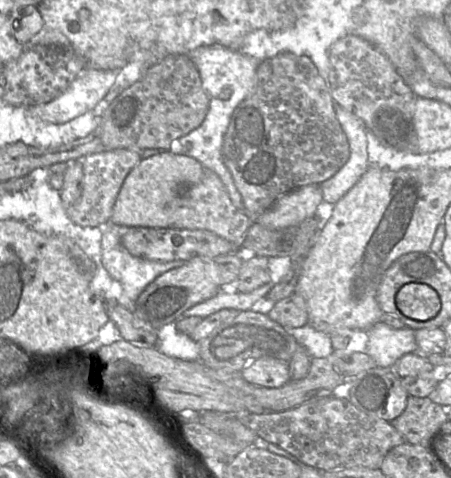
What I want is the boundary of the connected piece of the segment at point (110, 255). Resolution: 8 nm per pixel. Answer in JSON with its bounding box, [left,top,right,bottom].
[102,222,187,313]

